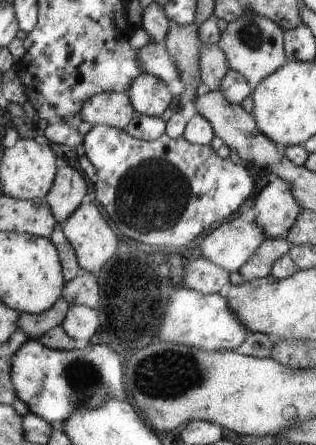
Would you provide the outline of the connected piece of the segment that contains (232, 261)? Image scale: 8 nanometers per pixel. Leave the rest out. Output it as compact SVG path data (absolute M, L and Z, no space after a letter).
M247 211L244 215L230 219L226 223L222 223L218 229L214 229L212 233L208 233L200 243L201 257L206 257L208 261L220 265L226 271L238 272L238 269L241 269L242 265L250 260L250 257L258 251L266 239L266 235L262 233L262 229L258 227L253 216L256 216L256 212L250 214Z

